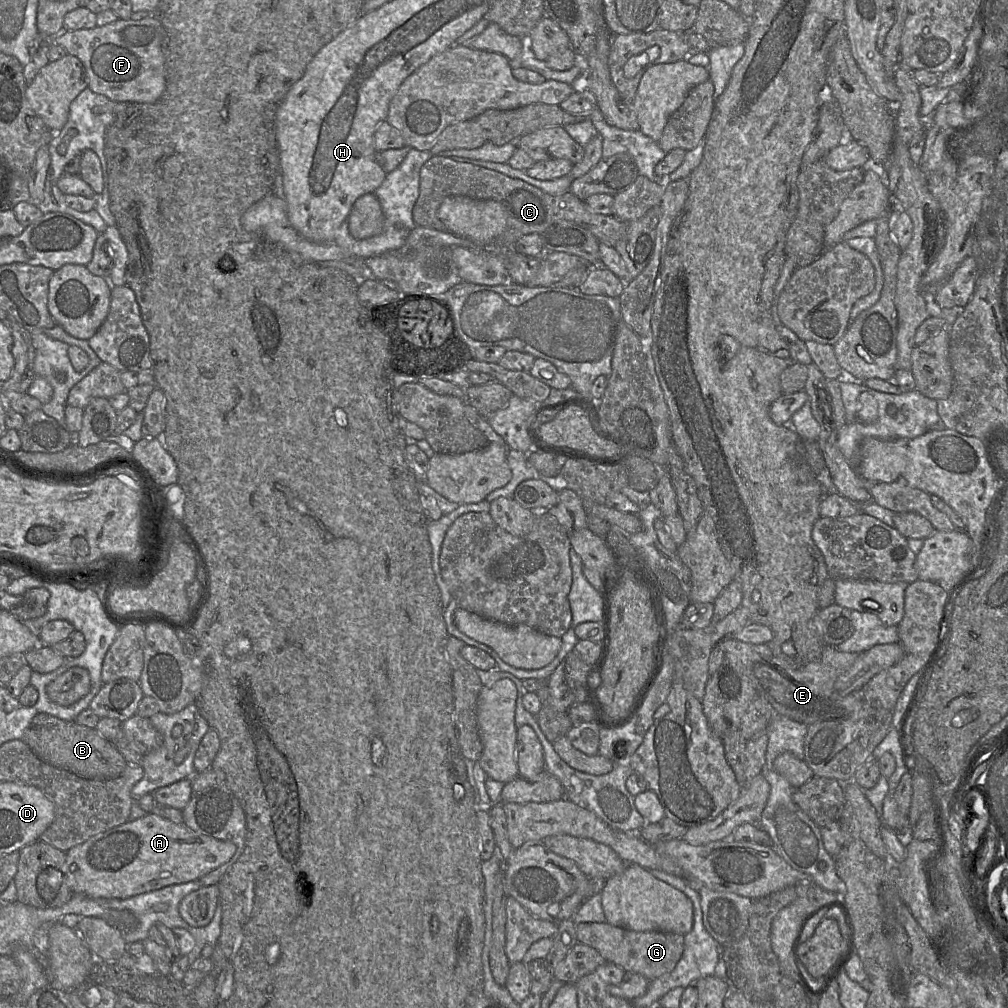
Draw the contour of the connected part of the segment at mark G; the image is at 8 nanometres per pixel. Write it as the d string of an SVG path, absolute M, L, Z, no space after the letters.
M585 922L576 925L578 943L595 948L607 962L612 962L626 972L638 973L648 980L656 979L671 972L684 952L684 935L660 931L632 931L614 926L608 922Z

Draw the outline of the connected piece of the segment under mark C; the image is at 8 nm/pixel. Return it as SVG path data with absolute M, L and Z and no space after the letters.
M432 156L420 170L419 196L412 211L415 225L446 231L445 225L437 216L437 211L442 201L450 196L496 200L503 204L507 211L506 228L493 240L493 245L483 246L493 250L513 250L513 245L520 237L531 233L541 234L551 224L560 220L574 222L588 229L599 242L614 246L624 236L626 223L628 223L613 215L593 212L571 191L560 196L551 195L521 179L512 178L485 167L468 162L457 162L451 157Z

